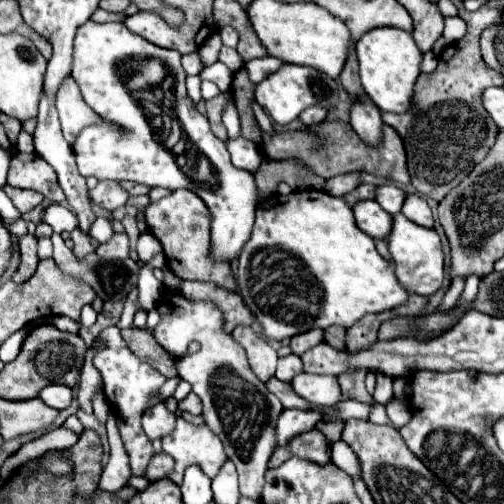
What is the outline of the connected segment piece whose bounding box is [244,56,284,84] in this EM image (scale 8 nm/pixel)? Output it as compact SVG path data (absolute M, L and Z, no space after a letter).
M262 56L262 58L254 58L254 60L246 60L244 62L244 70L248 72L248 78L258 84L260 80L264 80L264 76L270 76L276 68L280 68L284 62L270 58L270 56Z

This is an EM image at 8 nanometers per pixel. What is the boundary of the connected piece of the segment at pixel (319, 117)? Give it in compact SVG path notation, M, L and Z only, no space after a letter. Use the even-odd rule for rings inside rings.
M310 106L310 108L306 108L300 114L300 120L302 120L304 126L308 126L308 124L314 124L314 122L322 122L326 118L326 114L328 114L326 108L322 108L322 106Z

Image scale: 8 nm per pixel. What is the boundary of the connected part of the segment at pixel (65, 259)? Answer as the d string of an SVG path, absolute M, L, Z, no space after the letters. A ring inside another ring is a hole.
M52 234L52 244L54 244L52 258L54 258L56 266L64 274L68 274L70 278L88 284L102 300L124 300L128 296L128 292L138 284L140 264L136 264L130 258L126 258L122 262L106 262L106 260L100 260L96 254L88 254L84 258L76 258L74 252L70 248L66 248L66 244L64 244L64 240L62 240L60 234Z

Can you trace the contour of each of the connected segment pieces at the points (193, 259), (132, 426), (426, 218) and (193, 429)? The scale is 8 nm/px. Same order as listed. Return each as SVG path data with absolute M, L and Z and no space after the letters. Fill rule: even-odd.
M174 190L170 196L146 206L148 230L160 240L166 256L166 266L182 280L214 282L216 286L236 292L232 266L226 260L212 260L210 256L210 210L192 190Z
M108 326L100 338L106 342L104 348L96 350L94 356L94 366L100 370L102 380L104 380L104 392L110 400L110 404L116 408L120 408L120 418L118 418L118 428L120 428L120 436L124 442L124 448L130 456L130 466L132 466L132 474L134 476L144 476L144 468L148 466L148 460L154 456L152 444L150 440L144 436L144 430L140 426L140 418L142 412L150 406L152 396L160 390L160 386L166 382L166 378L156 372L152 366L140 362L136 356L132 356L132 352L128 352L120 330L116 326Z
M408 194L406 196L404 206L402 206L402 214L408 220L412 220L414 224L424 226L424 228L432 228L432 224L434 224L430 206L426 204L426 200L422 196L416 196L416 194Z
M178 418L174 432L162 438L162 450L174 458L174 470L168 478L178 486L188 466L196 464L208 478L214 478L216 472L220 472L220 464L228 458L224 446L208 428L188 424L184 418Z

